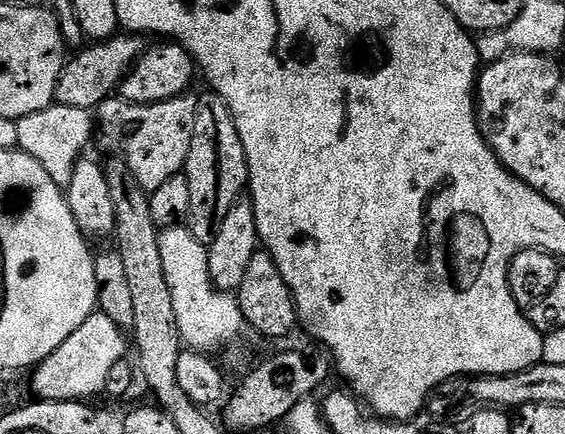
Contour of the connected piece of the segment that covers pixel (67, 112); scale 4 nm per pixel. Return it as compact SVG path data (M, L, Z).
M53 104L47 106L42 112L17 118L16 127L19 149L34 160L38 160L38 164L42 164L46 176L50 176L54 184L67 188L70 184L70 176L74 176L76 163L80 158L85 157L87 150L84 149L92 138L92 130L94 134L93 111Z

